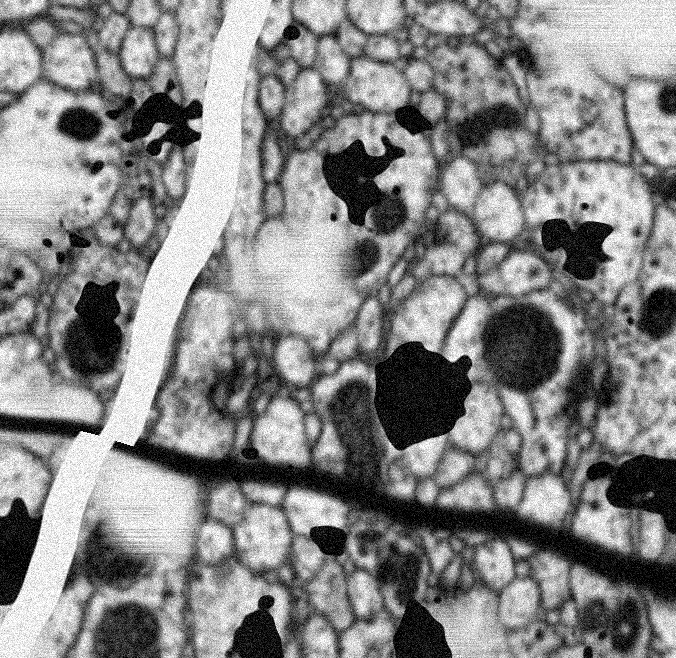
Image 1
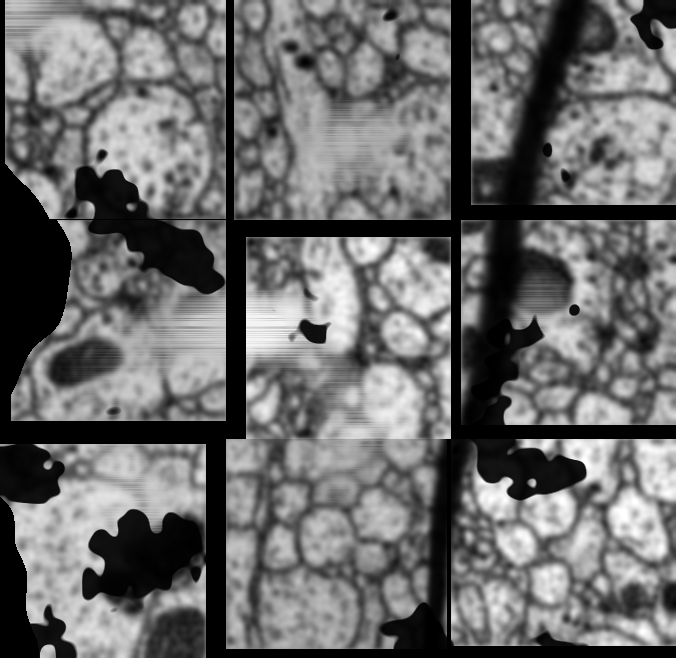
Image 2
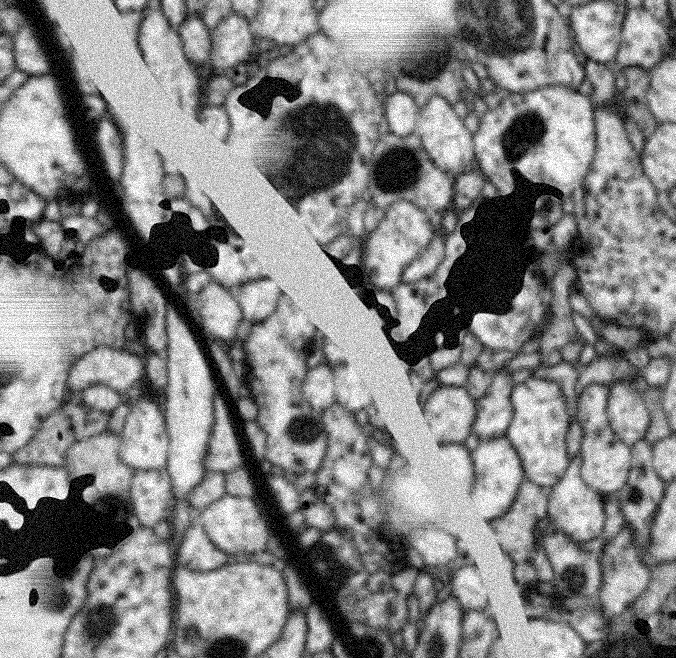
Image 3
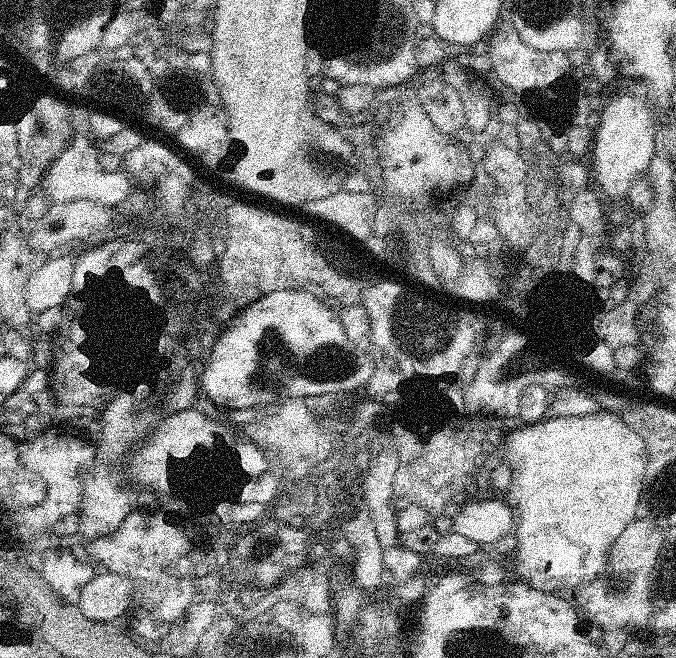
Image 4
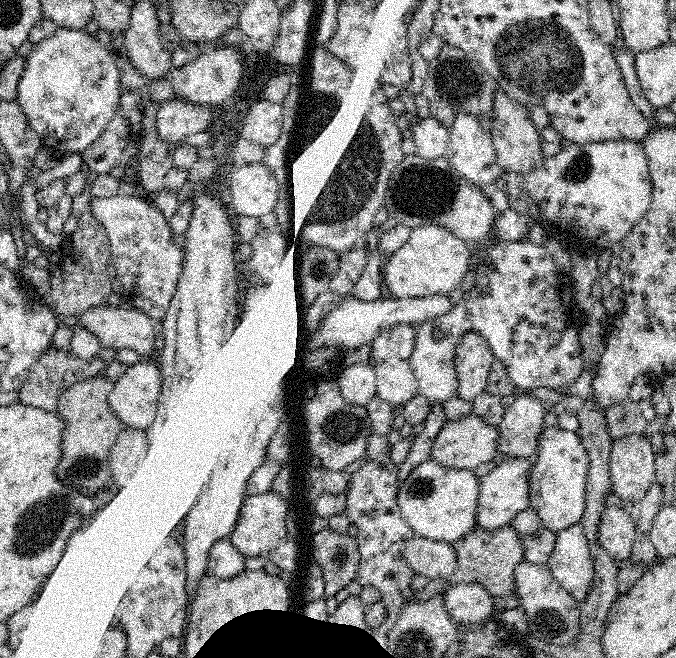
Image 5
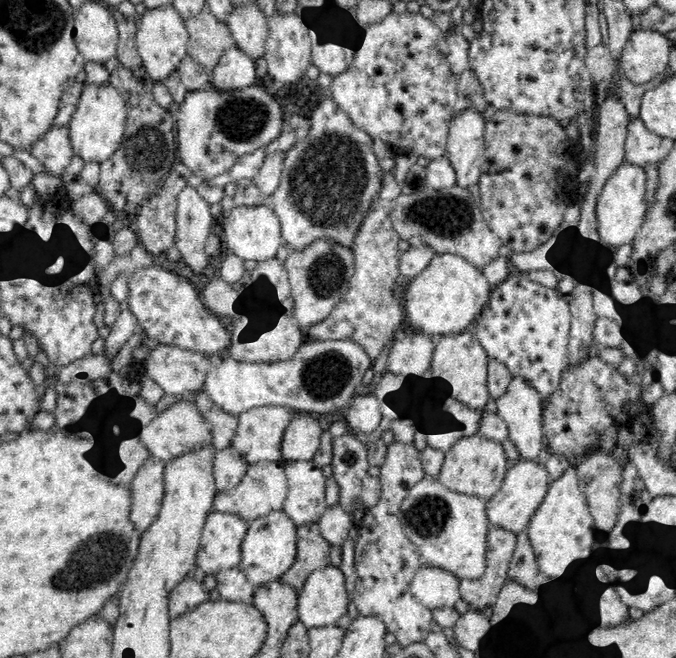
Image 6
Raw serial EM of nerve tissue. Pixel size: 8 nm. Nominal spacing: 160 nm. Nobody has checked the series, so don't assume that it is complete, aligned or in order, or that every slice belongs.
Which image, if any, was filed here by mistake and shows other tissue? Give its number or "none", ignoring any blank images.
4

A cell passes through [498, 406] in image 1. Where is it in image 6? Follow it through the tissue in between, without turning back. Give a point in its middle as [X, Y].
[459, 368]

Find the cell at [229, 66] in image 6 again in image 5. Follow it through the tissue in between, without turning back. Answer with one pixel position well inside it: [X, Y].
[208, 83]

